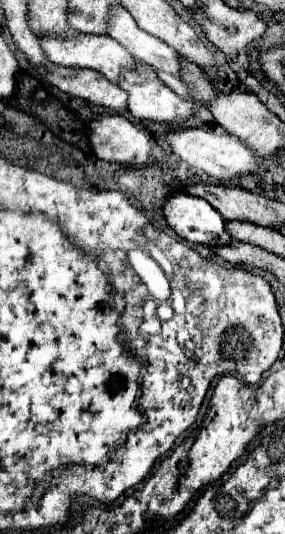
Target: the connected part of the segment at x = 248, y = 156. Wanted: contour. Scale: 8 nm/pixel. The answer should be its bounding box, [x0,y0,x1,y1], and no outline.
[163,129,257,181]

